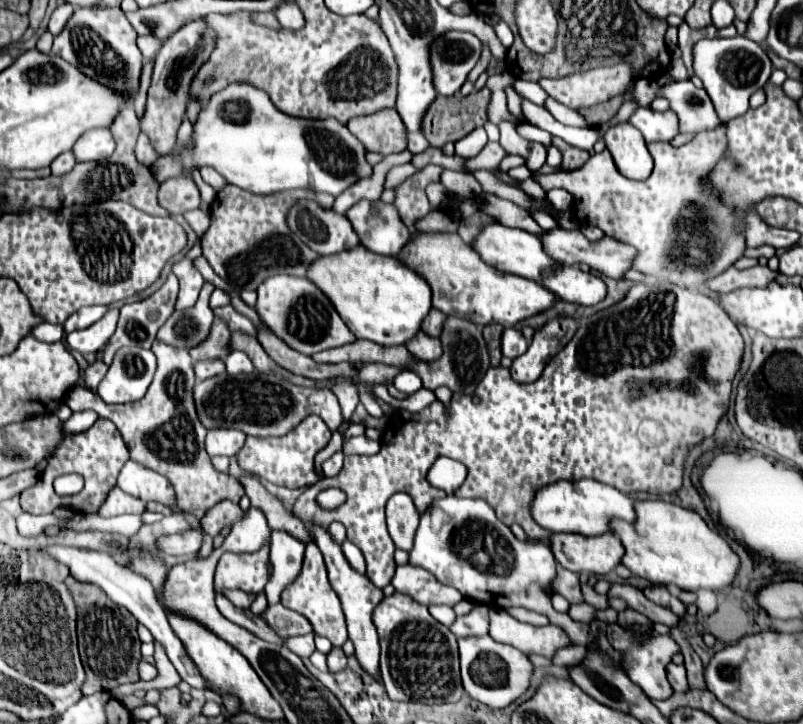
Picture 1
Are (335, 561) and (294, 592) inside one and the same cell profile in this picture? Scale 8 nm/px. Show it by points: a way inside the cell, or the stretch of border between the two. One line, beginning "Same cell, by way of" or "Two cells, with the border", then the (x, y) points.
Two cells, with the border (312, 541), (314, 541), (317, 549), (320, 549), (322, 553), (330, 584), (340, 599), (342, 610), (345, 614), (345, 621), (348, 625), (349, 638)

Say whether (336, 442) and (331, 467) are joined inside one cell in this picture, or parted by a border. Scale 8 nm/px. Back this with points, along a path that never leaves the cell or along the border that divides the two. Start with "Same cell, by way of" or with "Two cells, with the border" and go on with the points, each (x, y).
Two cells, with the border (321, 471), (321, 465), (322, 462), (324, 462), (324, 460), (331, 458), (336, 452), (343, 451)

